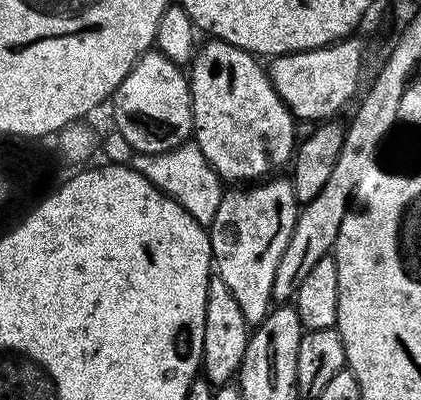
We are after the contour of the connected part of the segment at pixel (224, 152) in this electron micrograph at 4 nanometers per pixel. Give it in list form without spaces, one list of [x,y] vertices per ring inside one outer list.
[[[212,37],[207,41],[199,44],[190,60],[192,71],[187,72],[192,90],[192,139],[198,149],[202,149],[206,161],[220,174],[221,180],[232,185],[248,185],[263,180],[269,173],[279,172],[276,171],[279,167],[287,168],[298,146],[297,120],[278,97],[261,60],[252,52],[221,39]]]

